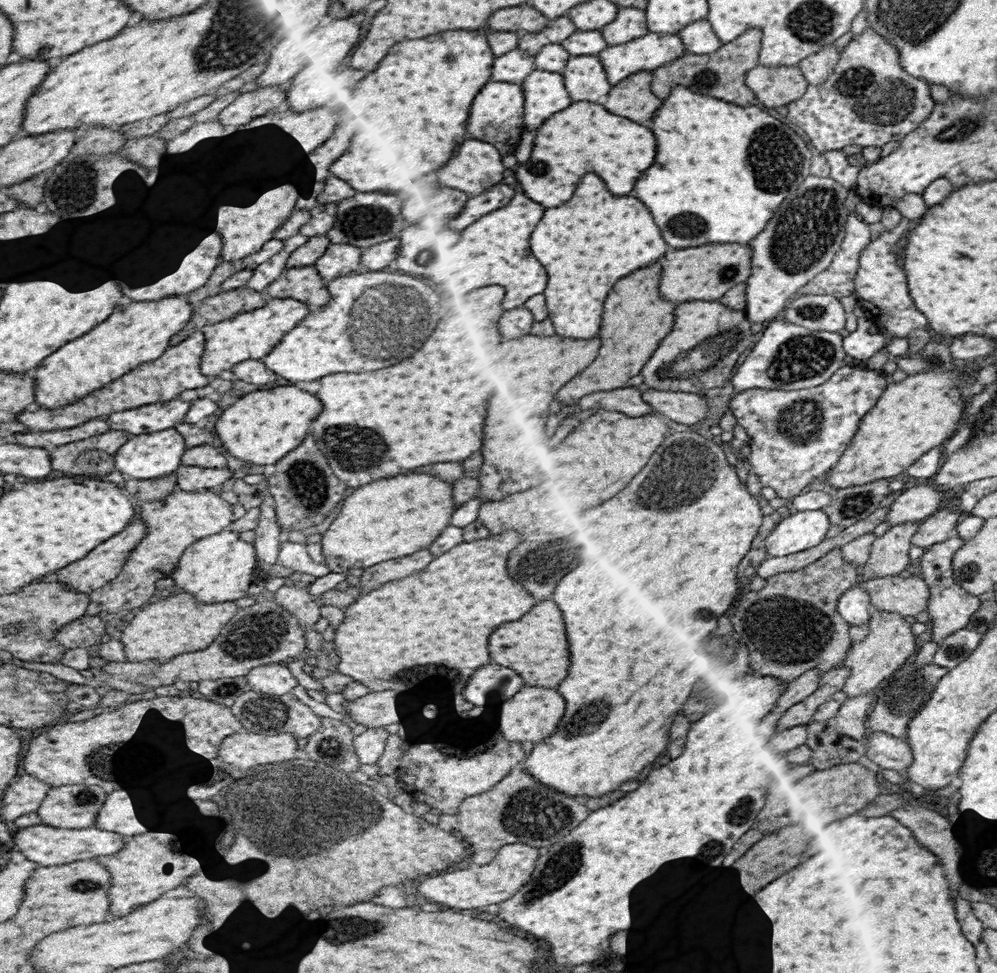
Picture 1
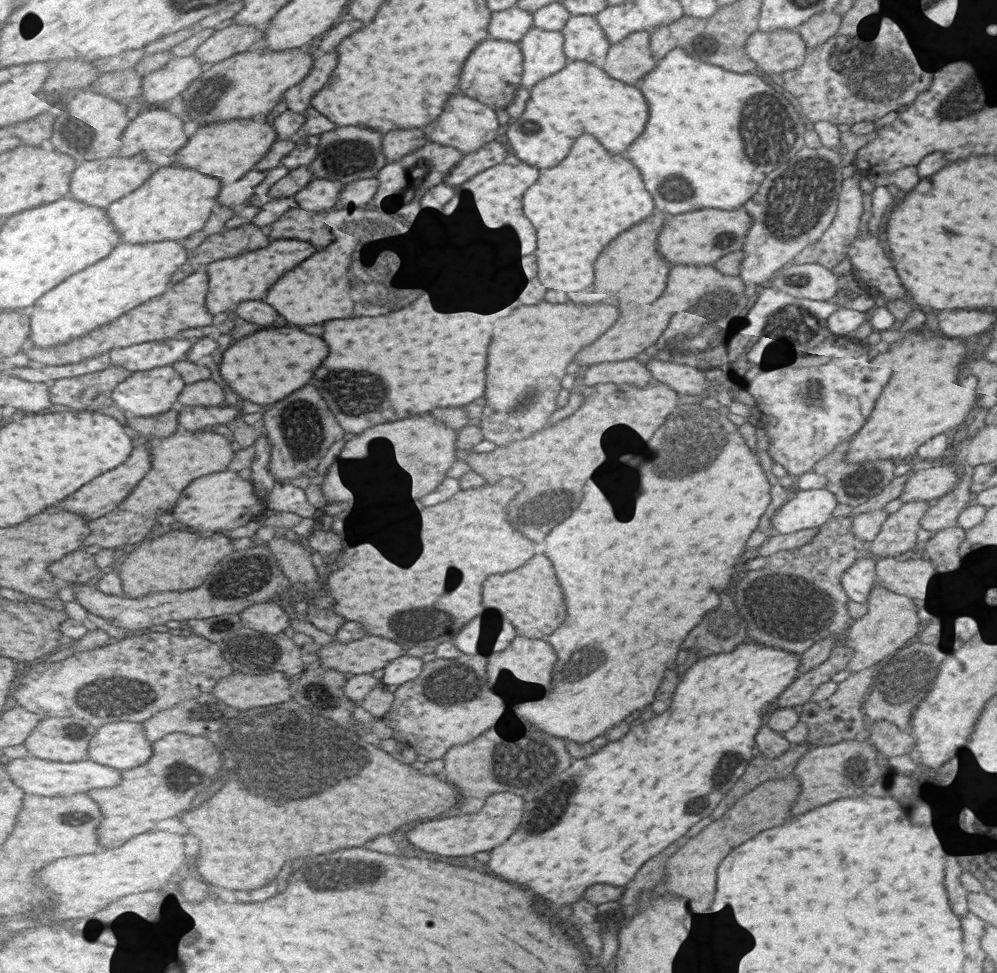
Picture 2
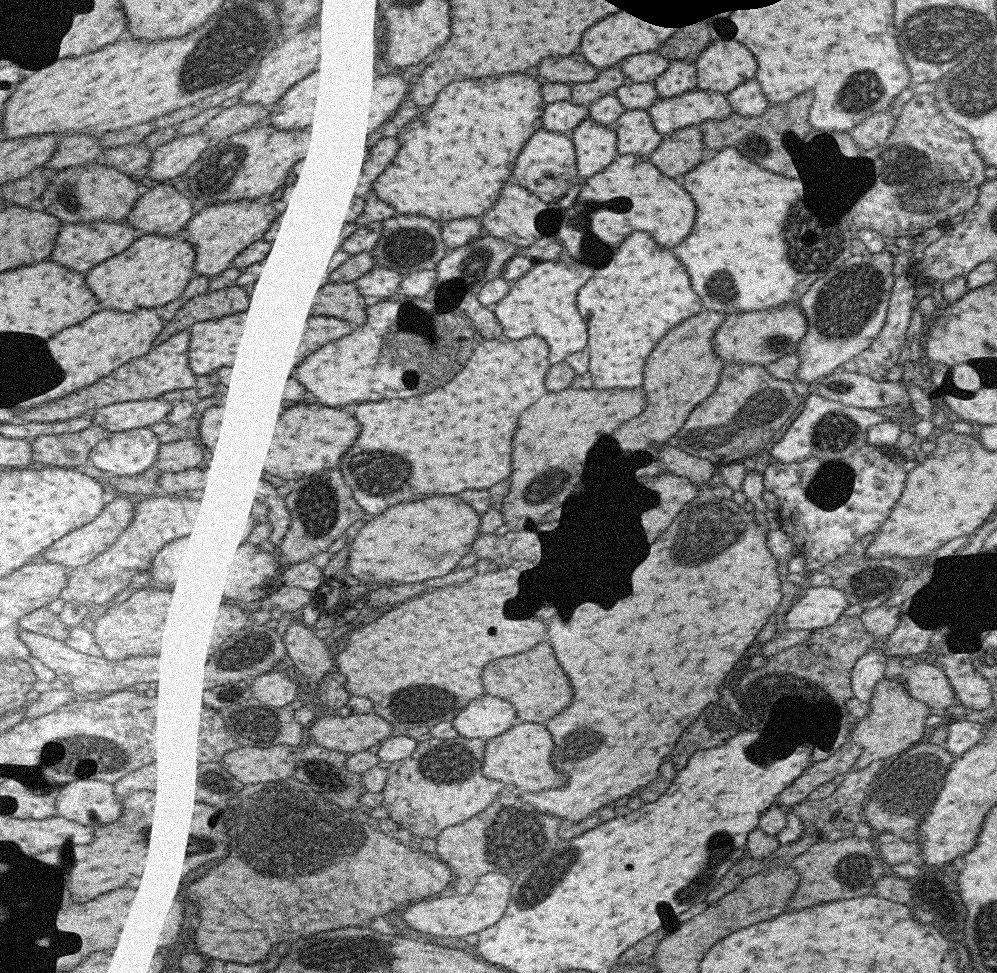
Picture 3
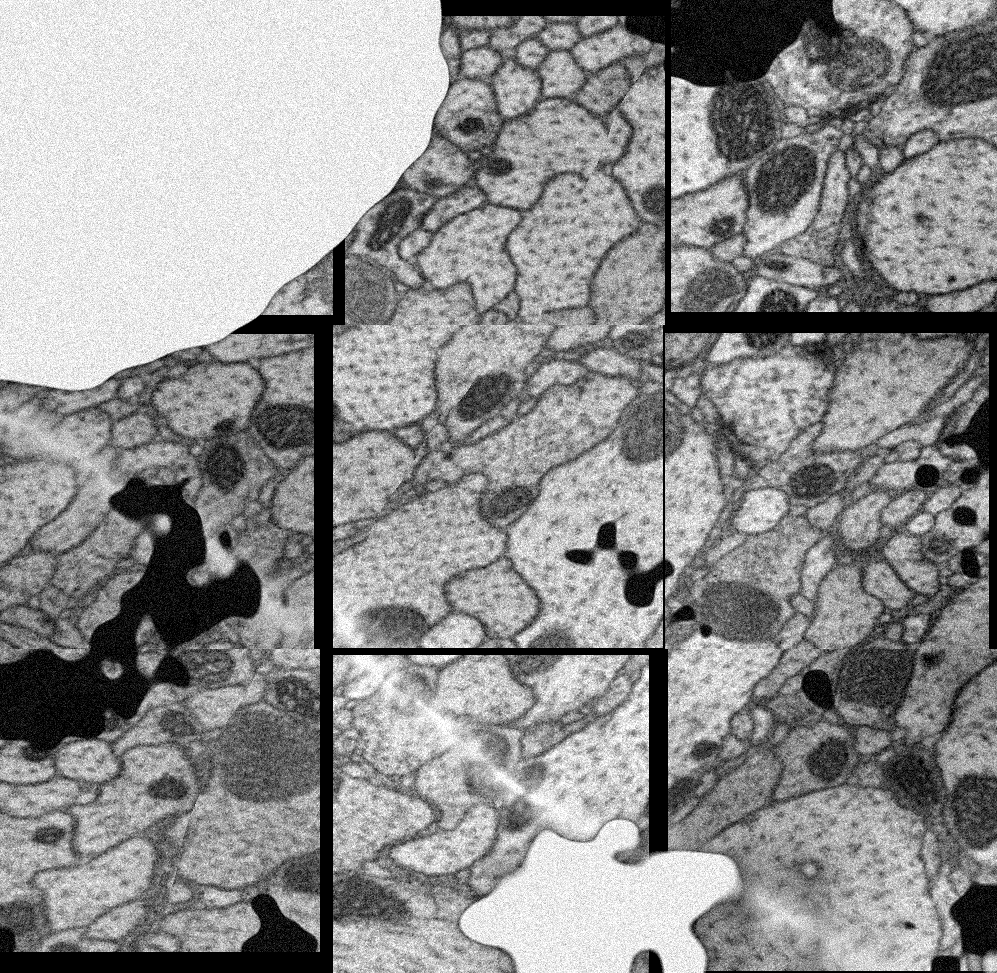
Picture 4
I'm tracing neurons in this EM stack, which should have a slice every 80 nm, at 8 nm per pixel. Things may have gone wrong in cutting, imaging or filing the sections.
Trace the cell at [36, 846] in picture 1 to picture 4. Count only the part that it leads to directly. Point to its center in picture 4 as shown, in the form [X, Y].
[23, 801]

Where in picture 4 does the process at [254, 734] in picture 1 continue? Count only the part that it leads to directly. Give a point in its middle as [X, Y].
[215, 708]

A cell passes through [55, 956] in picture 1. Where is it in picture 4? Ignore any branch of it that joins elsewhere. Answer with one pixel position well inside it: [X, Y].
[76, 898]

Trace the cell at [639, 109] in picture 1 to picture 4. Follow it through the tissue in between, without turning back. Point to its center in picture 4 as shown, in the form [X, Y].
[603, 89]

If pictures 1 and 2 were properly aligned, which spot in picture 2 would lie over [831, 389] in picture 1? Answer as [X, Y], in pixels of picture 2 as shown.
[843, 370]

